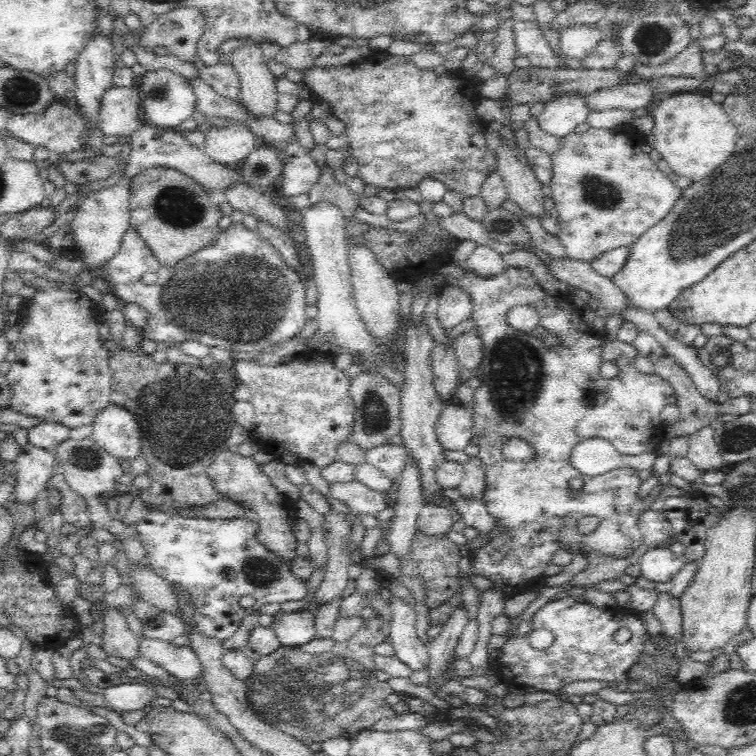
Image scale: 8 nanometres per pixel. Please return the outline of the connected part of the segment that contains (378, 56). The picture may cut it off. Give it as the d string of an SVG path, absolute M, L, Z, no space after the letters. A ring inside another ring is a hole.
M372 52L356 63L336 68L311 68L305 71L304 82L319 102L328 104L331 114L344 124L342 136L348 141L348 151L358 163L356 179L378 189L397 191L418 187L418 182L430 178L464 196L480 193L486 177L497 170L497 158L486 151L484 121L474 110L476 88L464 76L452 76L452 70L436 72L432 67L418 68L409 56L389 52Z

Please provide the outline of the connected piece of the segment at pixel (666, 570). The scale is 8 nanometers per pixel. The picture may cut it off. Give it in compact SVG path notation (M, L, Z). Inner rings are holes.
M667 547L648 549L637 562L641 576L654 582L668 582L684 564Z

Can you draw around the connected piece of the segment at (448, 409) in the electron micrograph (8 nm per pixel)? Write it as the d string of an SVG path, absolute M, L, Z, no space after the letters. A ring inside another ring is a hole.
M448 402L434 425L436 440L445 451L463 451L474 433L472 426L472 412Z

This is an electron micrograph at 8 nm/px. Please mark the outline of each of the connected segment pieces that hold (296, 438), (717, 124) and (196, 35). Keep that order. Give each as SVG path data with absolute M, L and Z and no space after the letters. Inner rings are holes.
M304 350L278 364L262 364L256 358L236 360L233 379L250 390L256 436L262 441L282 444L286 450L326 468L338 460L341 444L347 442L355 423L355 404L351 397L351 379L346 371L328 360L320 350Z
M700 90L675 92L661 97L654 108L651 142L676 176L690 178L692 183L706 178L718 164L736 150L738 132L723 105L712 101L710 93Z
M175 8L158 16L146 26L142 40L145 50L164 47L167 54L182 62L194 62L197 58L197 42L202 34L204 21L196 8Z

